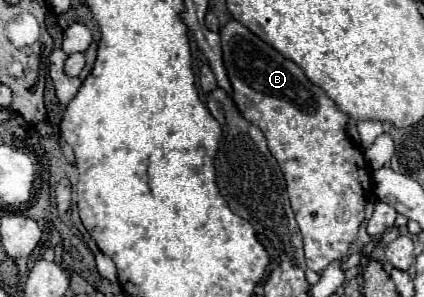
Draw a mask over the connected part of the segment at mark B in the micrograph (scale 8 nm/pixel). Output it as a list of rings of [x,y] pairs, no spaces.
[[[229,21],[219,35],[235,105],[249,123],[265,133],[269,151],[287,181],[291,209],[303,235],[307,267],[323,271],[349,251],[365,219],[363,209],[371,193],[367,161],[345,131],[349,117],[291,59],[261,41],[239,21]]]

